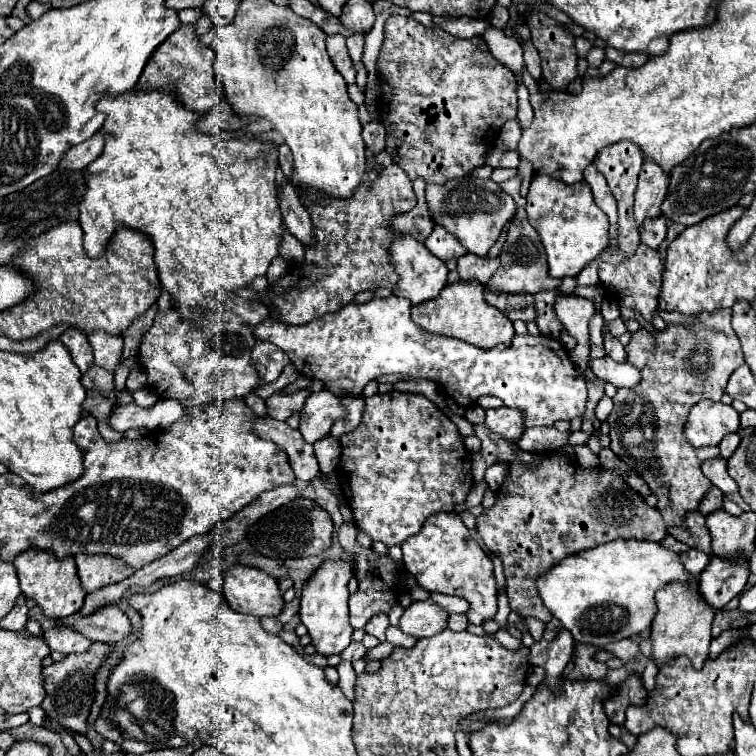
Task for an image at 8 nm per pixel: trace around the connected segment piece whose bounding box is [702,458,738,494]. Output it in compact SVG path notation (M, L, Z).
M712 458L712 460L704 462L704 464L702 464L702 472L704 472L704 476L706 476L714 486L718 486L724 494L738 492L736 482L728 476L726 458Z

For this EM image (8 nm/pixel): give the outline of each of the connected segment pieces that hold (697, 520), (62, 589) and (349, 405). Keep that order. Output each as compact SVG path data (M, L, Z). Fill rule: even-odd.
M696 510L684 518L684 524L680 528L668 528L668 534L672 534L676 540L688 544L690 548L702 550L704 554L710 554L710 532L706 528L704 516Z
M30 548L28 552L22 552L20 556L16 556L14 566L16 566L16 574L20 580L22 592L28 598L34 598L38 602L38 606L44 610L46 618L62 620L82 608L86 592L80 584L72 556L66 556L60 560L60 558L54 558L52 552L48 552L48 550L32 550Z
M340 398L340 402L344 404L348 416L344 416L344 420L336 420L336 424L332 426L330 430L330 436L334 438L340 438L342 434L346 432L352 432L358 424L360 424L360 418L362 418L362 412L364 412L364 398Z

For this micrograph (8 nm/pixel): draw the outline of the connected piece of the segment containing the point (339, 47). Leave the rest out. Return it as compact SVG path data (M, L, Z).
M338 34L338 36L328 36L326 38L326 48L328 48L328 54L336 66L336 70L344 76L344 80L348 84L352 84L356 80L356 70L352 66L352 60L348 56L348 50L346 50L346 40Z

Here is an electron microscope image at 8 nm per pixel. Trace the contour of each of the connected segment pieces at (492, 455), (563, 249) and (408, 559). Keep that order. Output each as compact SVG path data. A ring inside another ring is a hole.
M474 424L474 434L482 442L480 452L472 454L472 476L476 482L484 480L484 470L492 466L496 460L504 460L504 462L522 460L528 466L532 466L536 460L536 454L520 452L520 448L514 448L514 444L506 444L504 438L496 436L494 432L488 432L486 424Z
M536 174L526 200L528 222L542 238L552 278L578 276L580 270L608 246L608 218L596 206L588 182L564 184L552 176Z
M440 512L428 518L424 522L424 528L402 544L402 552L404 568L416 578L422 588L440 594L462 596L470 602L470 624L482 624L484 620L496 616L498 588L492 574L492 560L470 536L470 530L464 526L458 514Z

